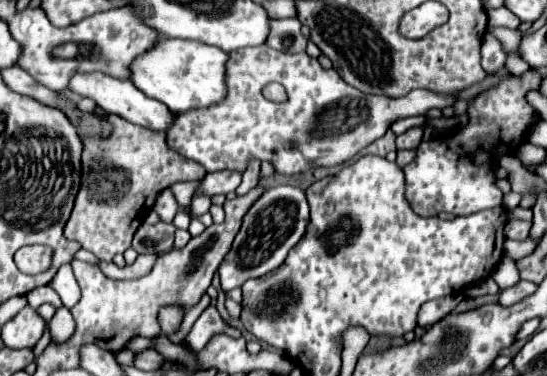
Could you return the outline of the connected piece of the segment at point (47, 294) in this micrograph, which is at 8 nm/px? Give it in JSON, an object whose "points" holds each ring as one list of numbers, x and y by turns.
{"points":[[49,285,36,288,26,296,28,303,34,309,37,309,44,303,50,303,57,309,63,306,58,294]]}

